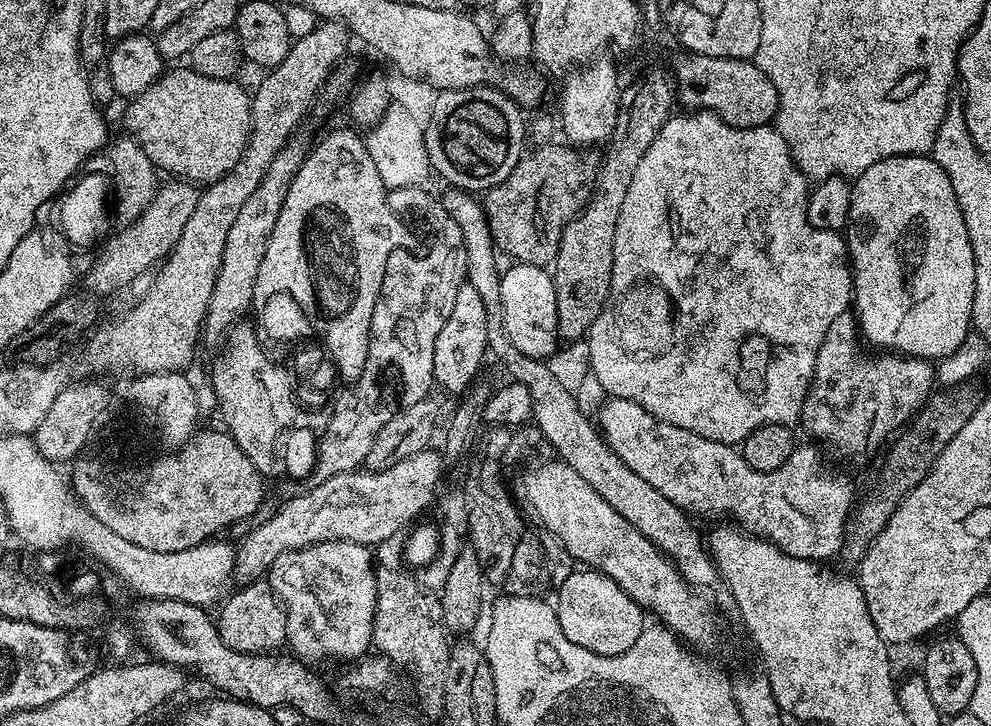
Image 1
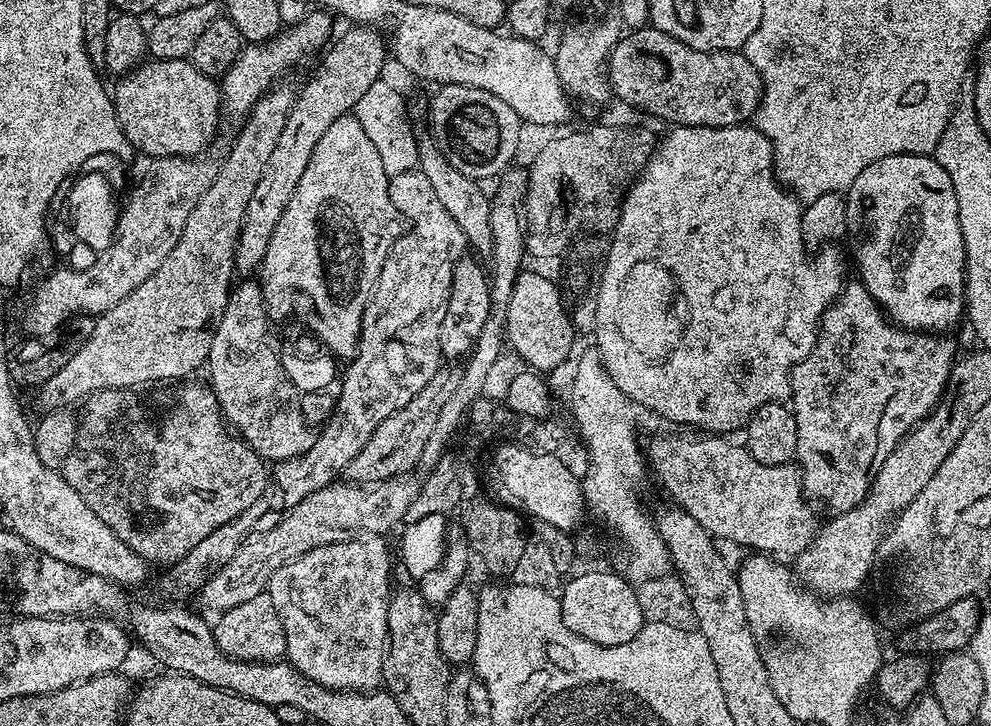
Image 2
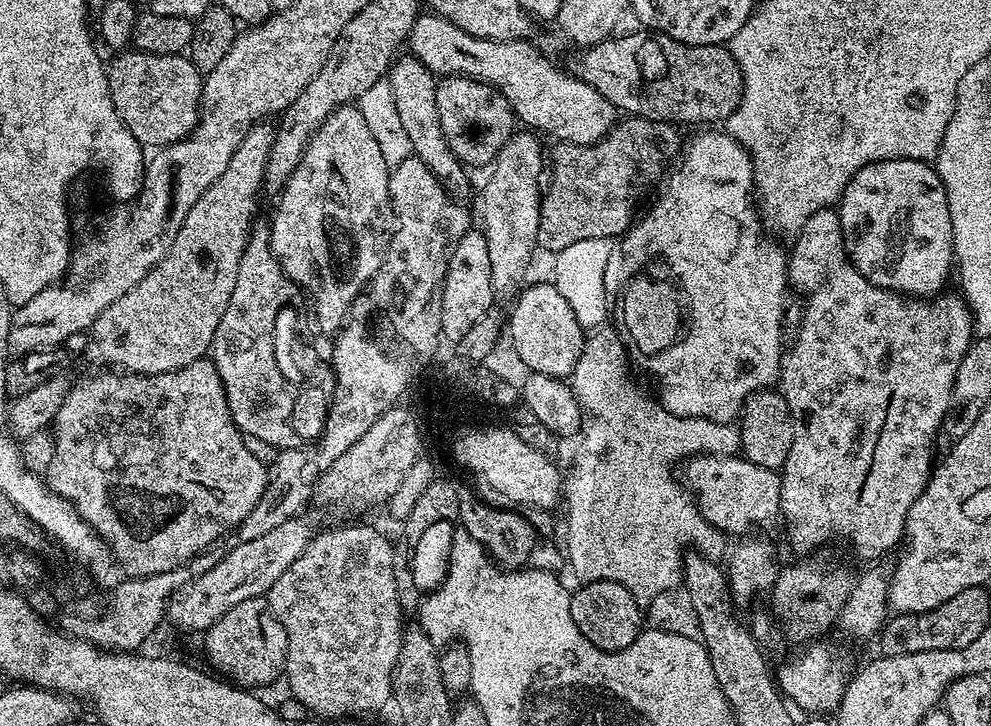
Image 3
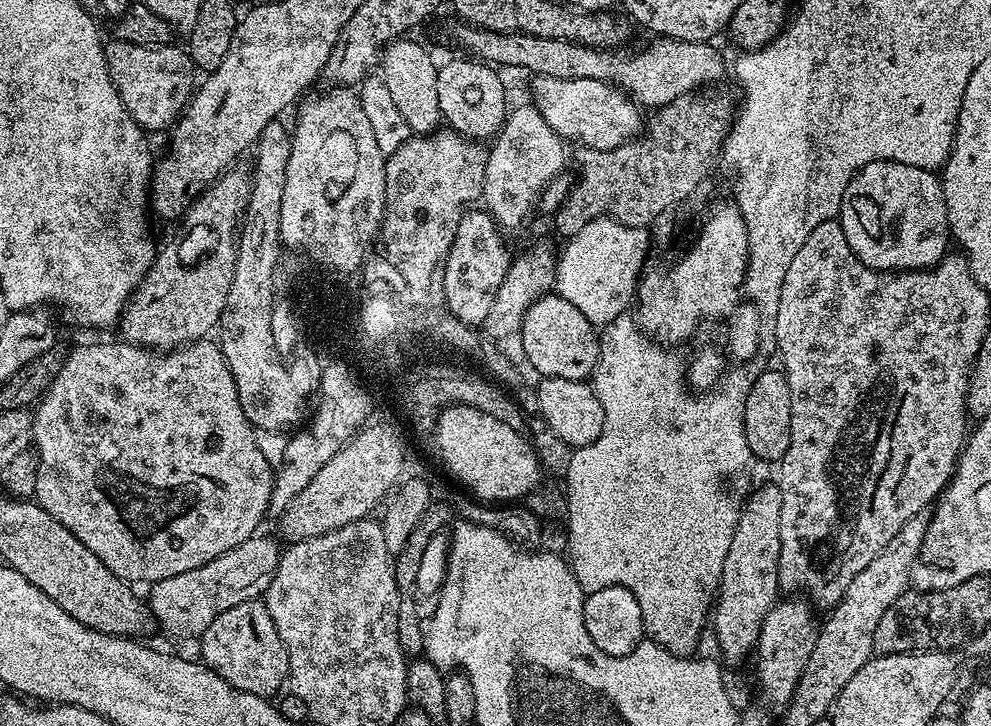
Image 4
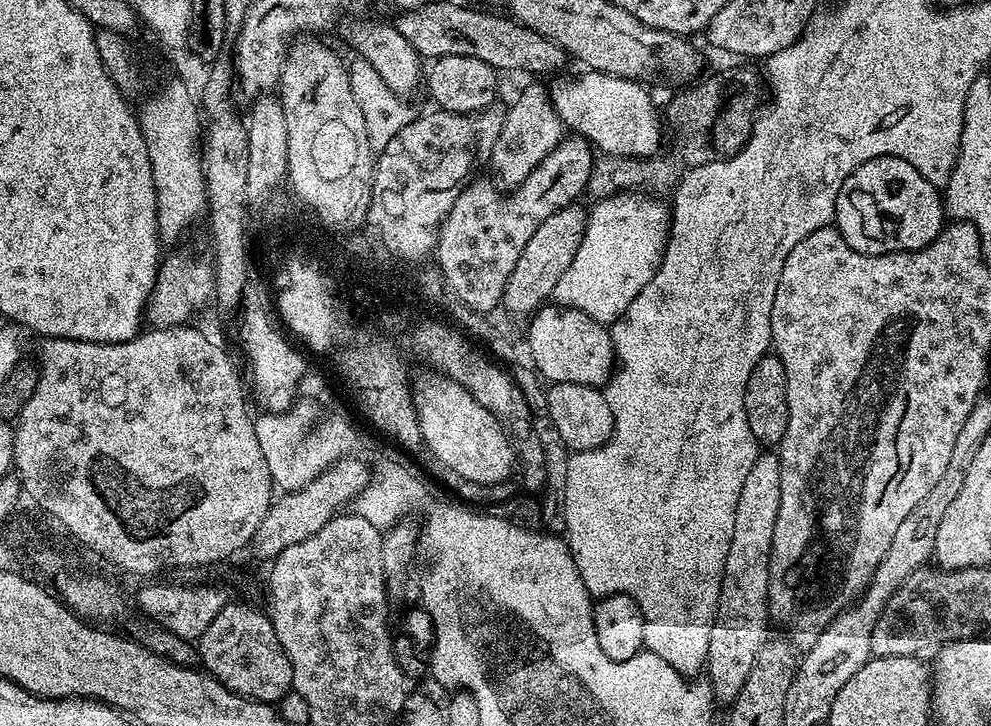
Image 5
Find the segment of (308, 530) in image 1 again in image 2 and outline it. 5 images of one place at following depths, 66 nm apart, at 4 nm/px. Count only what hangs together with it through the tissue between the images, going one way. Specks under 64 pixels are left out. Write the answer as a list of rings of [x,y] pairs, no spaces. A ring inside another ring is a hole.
[[[405,474],[371,486],[355,482],[333,482],[310,494],[310,498],[298,502],[294,510],[282,517],[274,530],[266,530],[266,534],[250,538],[250,542],[246,542],[246,546],[242,546],[242,550],[230,558],[230,562],[213,571],[212,577],[198,593],[199,607],[205,613],[219,614],[239,606],[254,598],[254,594],[267,589],[270,578],[274,578],[274,570],[282,570],[286,562],[318,546],[330,546],[334,542],[365,536],[387,537],[391,528],[399,529],[405,523],[410,504],[420,492],[421,485],[414,477]]]

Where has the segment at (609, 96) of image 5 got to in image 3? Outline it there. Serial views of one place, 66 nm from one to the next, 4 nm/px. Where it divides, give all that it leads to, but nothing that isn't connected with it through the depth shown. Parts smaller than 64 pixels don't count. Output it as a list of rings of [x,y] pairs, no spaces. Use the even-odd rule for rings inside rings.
[[[422,14],[414,22],[412,33],[408,35],[406,44],[409,49],[412,47],[411,55],[422,66],[428,68],[436,78],[469,76],[471,80],[483,80],[485,84],[491,84],[508,99],[508,104],[519,123],[521,120],[522,123],[529,124],[527,126],[529,129],[553,136],[553,141],[565,144],[596,144],[617,123],[617,108],[606,98],[602,98],[602,94],[598,94],[594,86],[582,82],[567,71],[559,72],[528,40],[474,38],[474,34],[466,34],[466,30],[454,26],[454,22],[450,22],[444,16]]]

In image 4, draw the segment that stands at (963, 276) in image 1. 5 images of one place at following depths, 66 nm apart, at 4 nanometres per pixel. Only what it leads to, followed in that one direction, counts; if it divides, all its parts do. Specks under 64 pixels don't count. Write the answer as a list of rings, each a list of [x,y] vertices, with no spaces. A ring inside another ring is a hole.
[[[897,160],[870,162],[846,186],[838,219],[850,250],[855,252],[863,264],[877,268],[880,272],[930,268],[944,259],[949,251],[950,233],[944,186],[936,172],[927,172],[925,168],[906,166]]]

